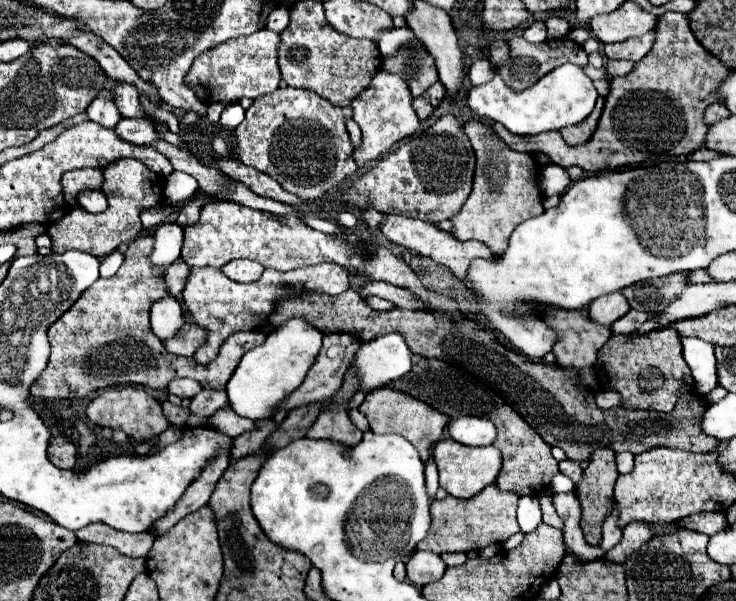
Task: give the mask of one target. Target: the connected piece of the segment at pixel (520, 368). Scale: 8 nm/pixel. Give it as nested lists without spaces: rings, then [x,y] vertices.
[[[347,290],[337,296],[317,296],[317,292],[301,292],[301,296],[281,296],[277,298],[275,310],[269,314],[269,322],[273,326],[281,326],[295,316],[305,318],[323,334],[345,332],[357,336],[359,340],[373,340],[389,332],[399,332],[411,352],[457,364],[471,374],[483,374],[483,382],[487,382],[489,388],[493,388],[511,408],[515,408],[549,446],[559,446],[573,462],[587,462],[591,454],[603,446],[611,446],[617,454],[641,454],[657,446],[679,448],[687,452],[711,452],[719,444],[715,438],[703,434],[701,430],[701,418],[705,412],[701,396],[693,392],[683,394],[669,414],[627,408],[603,410],[595,404],[593,392],[577,382],[575,368],[531,362],[517,350],[503,346],[487,326],[481,326],[471,318],[465,318],[465,322],[457,324],[443,312],[415,312],[399,308],[377,312],[369,308],[359,292]]]

